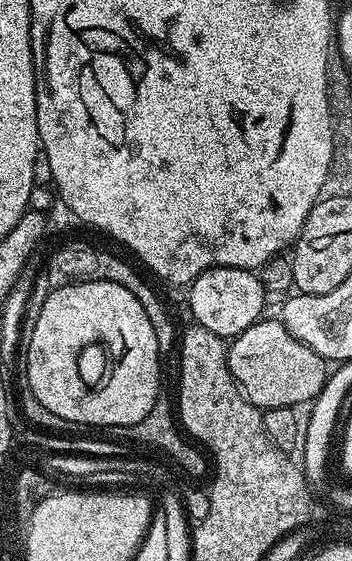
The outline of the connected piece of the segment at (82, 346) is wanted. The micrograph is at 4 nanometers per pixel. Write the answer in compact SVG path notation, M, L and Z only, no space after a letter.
M112 282L63 285L49 294L36 313L32 338L26 341L26 388L42 407L76 427L129 427L145 419L162 393L162 351L142 303Z

